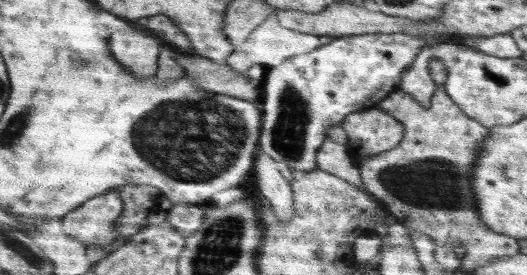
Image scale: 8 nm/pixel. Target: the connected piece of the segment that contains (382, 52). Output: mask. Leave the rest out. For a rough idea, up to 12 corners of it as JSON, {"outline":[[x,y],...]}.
{"outline":[[338,37],[267,70],[258,148],[312,173],[326,130],[371,109],[423,47]]}

